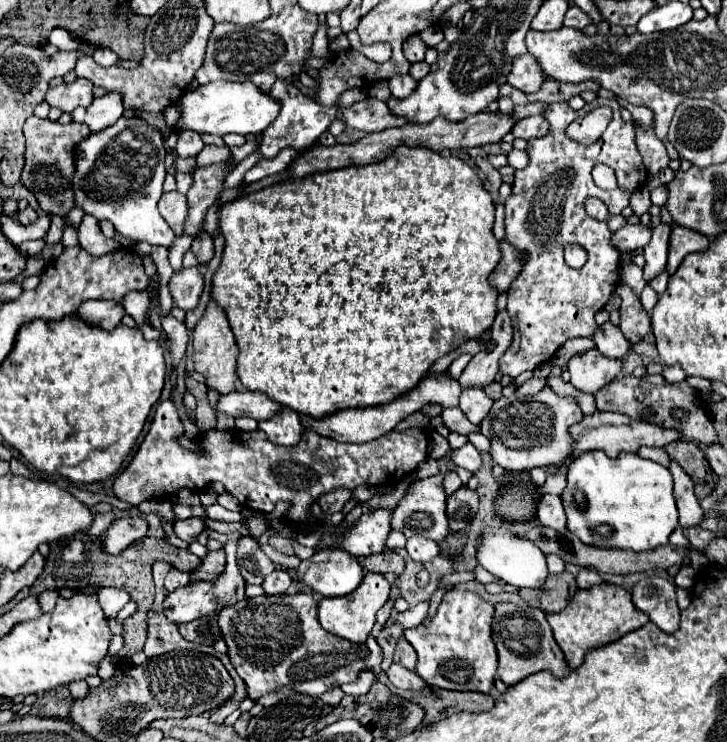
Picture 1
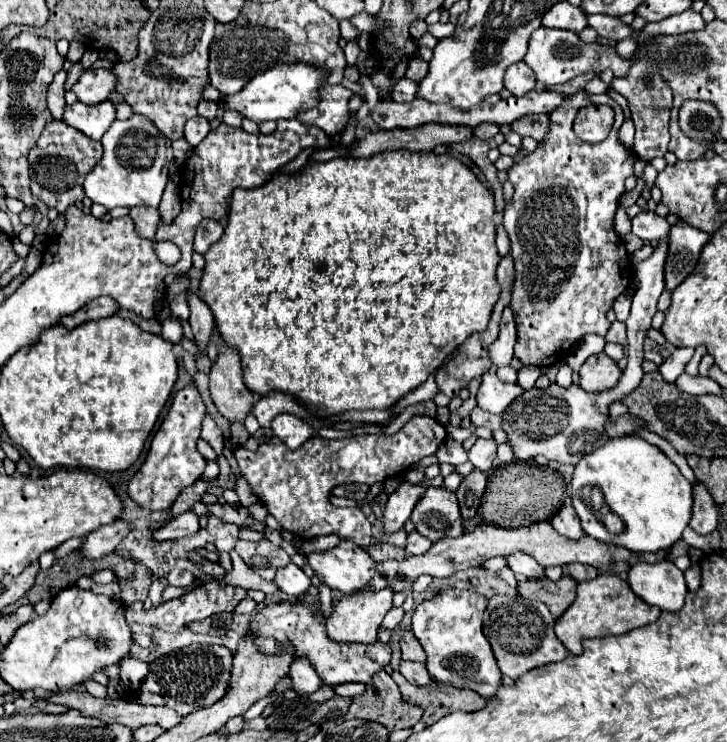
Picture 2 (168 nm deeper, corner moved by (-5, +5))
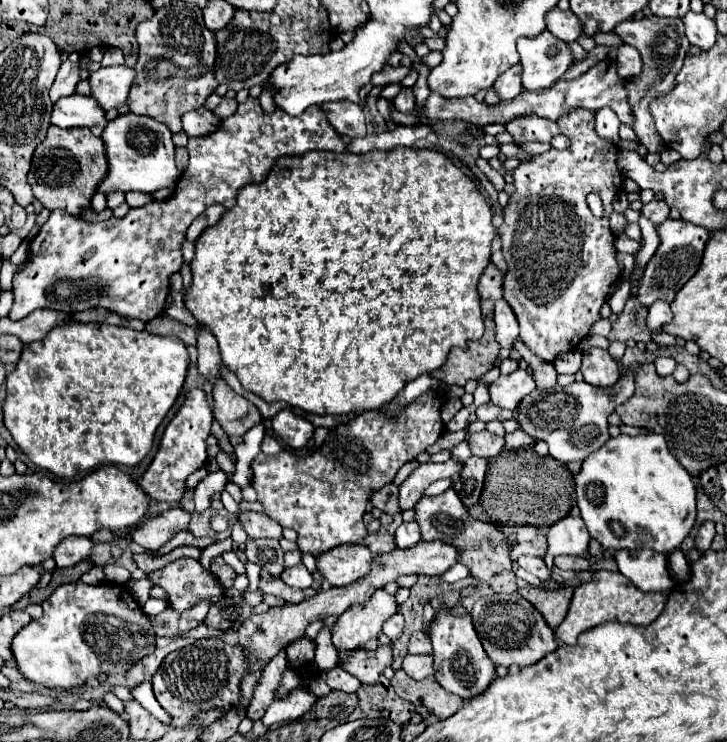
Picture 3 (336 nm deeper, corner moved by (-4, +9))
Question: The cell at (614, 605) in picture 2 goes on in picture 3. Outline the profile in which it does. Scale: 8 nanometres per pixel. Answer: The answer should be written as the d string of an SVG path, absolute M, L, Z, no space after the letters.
M596 571L592 573L592 581L576 587L568 615L556 629L556 637L566 645L576 645L576 637L582 631L588 631L600 623L618 621L630 625L648 625L662 613L666 599L668 597L662 593L644 593L636 589L620 571Z

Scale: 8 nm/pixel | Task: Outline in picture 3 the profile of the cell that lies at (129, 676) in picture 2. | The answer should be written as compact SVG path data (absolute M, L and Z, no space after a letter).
M142 681L140 685L132 687L130 691L132 691L132 697L134 697L148 713L152 713L156 719L160 719L160 721L166 723L166 725L170 723L168 713L164 713L164 709L158 705L158 701L156 701L156 697L154 697L154 693L152 693L150 681Z

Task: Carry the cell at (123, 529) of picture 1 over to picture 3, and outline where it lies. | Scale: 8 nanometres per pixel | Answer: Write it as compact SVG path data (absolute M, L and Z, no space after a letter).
M66 537L54 551L56 567L72 567L80 563L82 559L88 559L92 555L94 541L92 537Z

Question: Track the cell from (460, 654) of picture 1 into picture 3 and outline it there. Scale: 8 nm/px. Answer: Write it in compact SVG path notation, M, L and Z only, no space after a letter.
M440 607L434 619L430 621L428 635L434 647L434 677L446 691L470 699L484 693L488 685L496 679L496 667L492 665L492 661L488 661L488 655L480 645L470 613L454 615L452 607Z

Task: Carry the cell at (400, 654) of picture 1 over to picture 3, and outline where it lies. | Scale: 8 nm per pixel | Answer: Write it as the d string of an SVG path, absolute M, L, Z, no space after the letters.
M416 631L408 641L408 653L432 653L430 639L424 631Z

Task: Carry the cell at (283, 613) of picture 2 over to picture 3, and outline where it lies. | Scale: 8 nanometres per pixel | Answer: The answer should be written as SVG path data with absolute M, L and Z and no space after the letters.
M382 645L376 651L366 651L366 649L356 649L348 653L346 659L338 659L338 665L354 675L360 683L376 683L378 675L392 663L392 647Z

